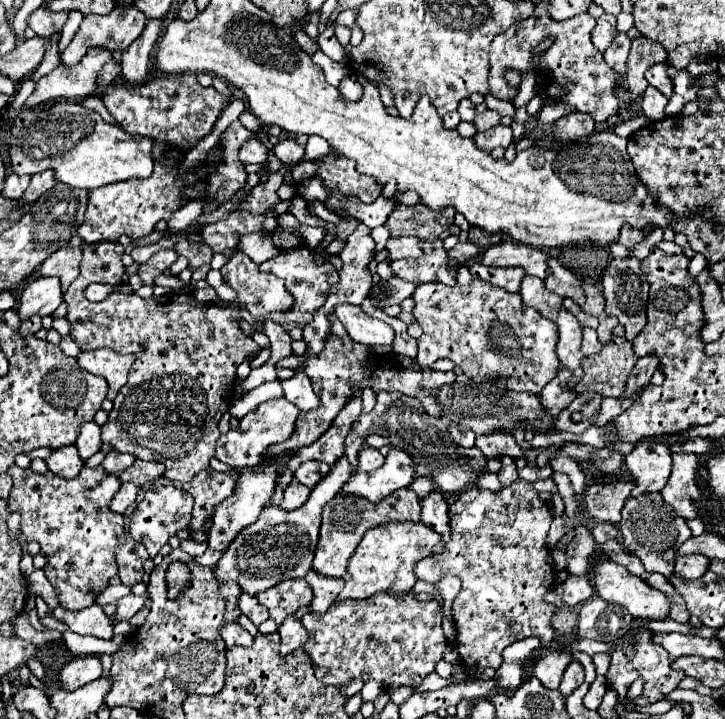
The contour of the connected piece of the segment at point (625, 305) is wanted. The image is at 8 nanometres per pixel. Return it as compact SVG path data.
M617 258L613 260L605 274L603 274L603 296L607 300L605 304L605 312L607 316L615 316L619 320L619 324L625 328L625 338L627 340L635 340L635 336L645 328L647 324L647 292L649 292L649 284L647 278L643 276L641 268L639 268L639 260L637 258Z

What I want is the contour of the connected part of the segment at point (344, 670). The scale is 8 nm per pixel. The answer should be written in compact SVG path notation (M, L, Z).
M379 592L367 600L335 602L321 616L313 612L303 616L301 624L309 632L305 652L323 684L345 686L351 680L375 680L387 692L399 686L417 688L435 670L447 648L441 618L443 608L437 600L419 602L413 592L401 596Z

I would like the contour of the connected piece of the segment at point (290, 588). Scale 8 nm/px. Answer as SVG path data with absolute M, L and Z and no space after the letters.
M285 580L283 584L267 588L267 592L259 592L257 600L269 610L269 616L279 626L301 606L311 604L313 592L305 580Z

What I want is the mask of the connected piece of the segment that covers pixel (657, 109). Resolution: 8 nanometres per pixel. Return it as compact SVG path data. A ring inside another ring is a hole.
M647 88L643 92L643 100L641 100L641 110L649 120L659 120L663 118L663 110L667 106L667 98L657 90L657 88Z

